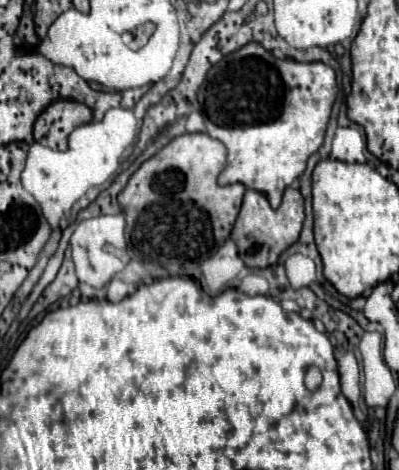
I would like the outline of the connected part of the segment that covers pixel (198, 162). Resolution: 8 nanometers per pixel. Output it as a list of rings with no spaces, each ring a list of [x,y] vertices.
[[[181,134],[181,136],[177,136],[177,138],[173,138],[167,146],[163,146],[155,156],[151,156],[149,160],[145,160],[143,164],[141,164],[141,168],[129,178],[129,182],[127,182],[127,186],[119,192],[119,206],[121,206],[121,210],[125,212],[125,218],[127,218],[127,226],[125,226],[125,242],[127,242],[127,250],[131,252],[131,256],[137,260],[137,262],[141,262],[145,268],[149,268],[149,270],[157,270],[157,268],[163,268],[163,270],[167,270],[169,274],[175,274],[175,276],[191,276],[191,278],[195,278],[195,276],[199,276],[199,266],[201,266],[201,262],[205,262],[211,254],[215,254],[215,250],[229,238],[229,232],[231,232],[231,226],[233,226],[233,222],[235,222],[235,218],[237,218],[237,214],[239,214],[239,206],[241,206],[241,200],[243,200],[243,194],[245,194],[245,186],[243,184],[235,184],[235,188],[231,188],[231,186],[219,186],[217,184],[217,176],[219,176],[219,172],[225,168],[225,156],[227,156],[227,150],[225,150],[225,146],[219,142],[219,140],[215,140],[215,138],[211,138],[211,136],[207,136],[207,134]]]

